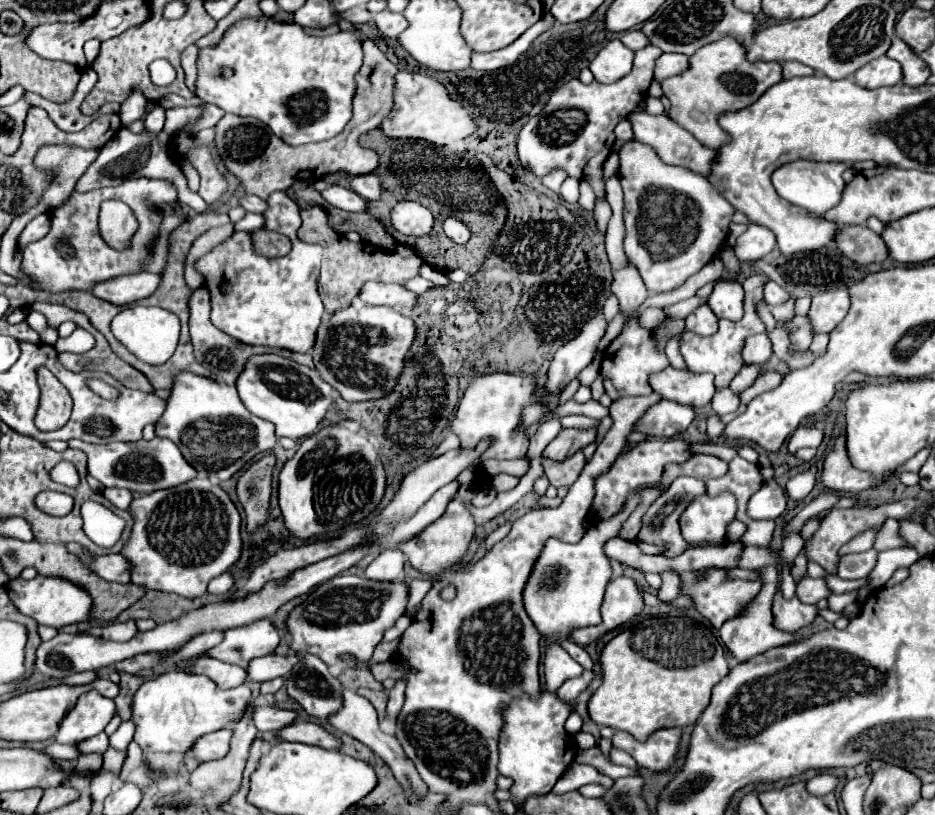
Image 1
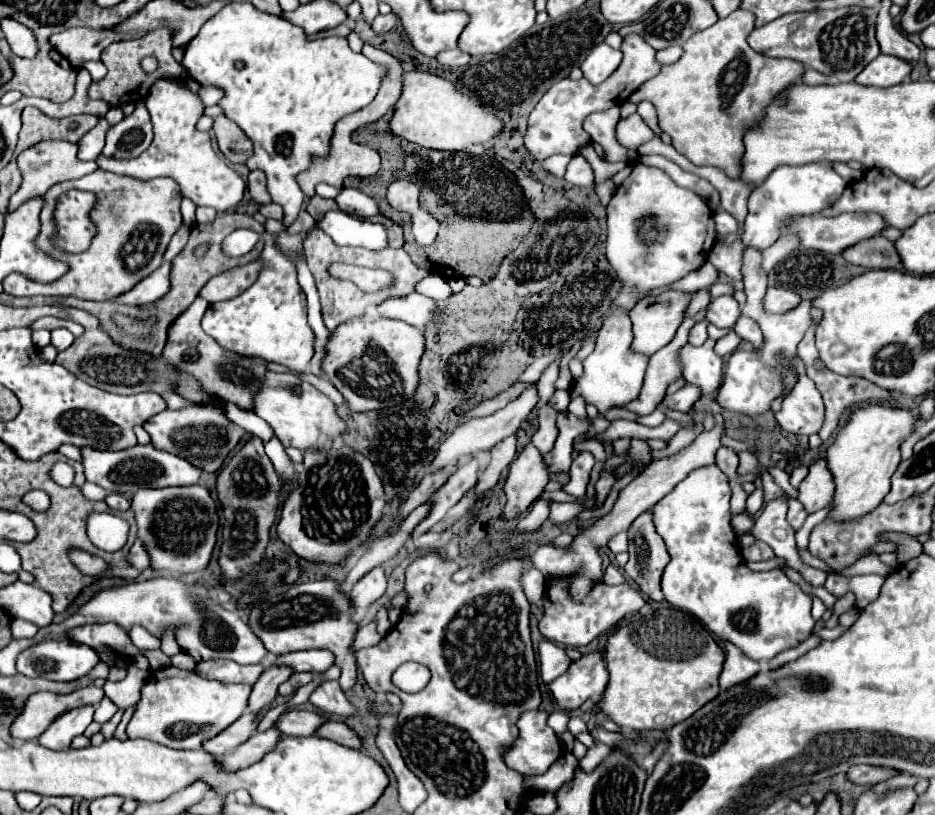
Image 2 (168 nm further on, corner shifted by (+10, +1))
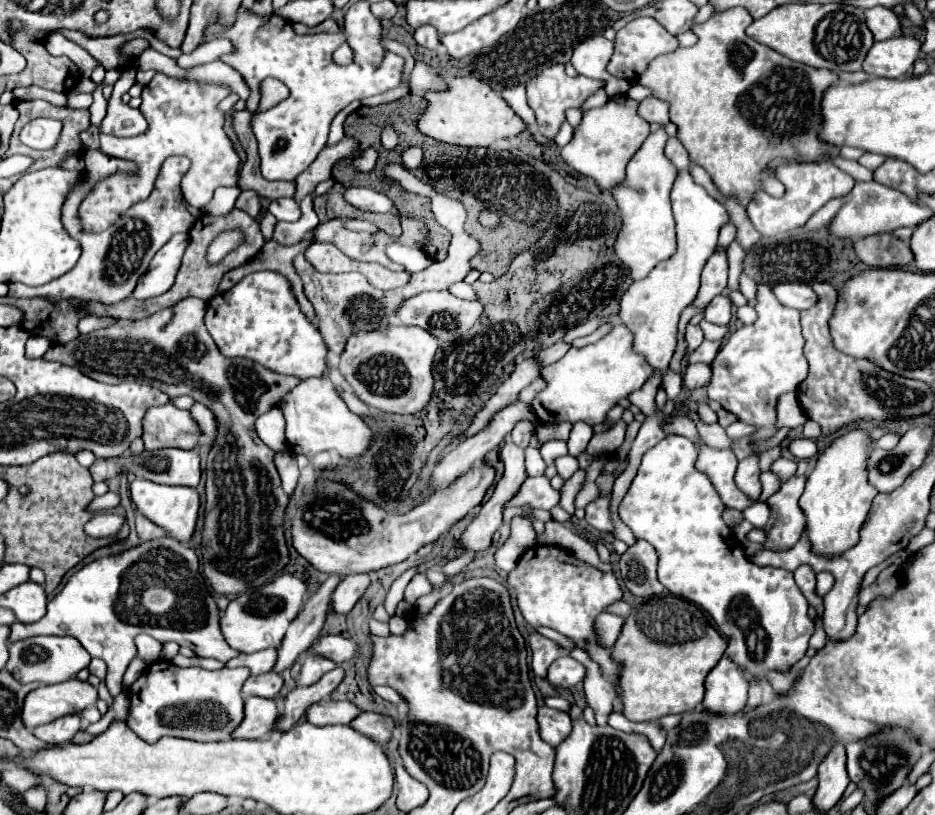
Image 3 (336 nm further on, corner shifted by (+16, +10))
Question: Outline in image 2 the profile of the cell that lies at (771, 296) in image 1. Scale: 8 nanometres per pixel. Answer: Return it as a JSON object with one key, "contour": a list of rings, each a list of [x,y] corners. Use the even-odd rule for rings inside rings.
{"contour":[[[770,287],[770,289],[766,291],[766,297],[764,297],[764,307],[766,307],[766,311],[770,311],[770,313],[786,313],[786,311],[794,309],[800,301],[802,301],[800,295],[796,295],[794,291]]]}

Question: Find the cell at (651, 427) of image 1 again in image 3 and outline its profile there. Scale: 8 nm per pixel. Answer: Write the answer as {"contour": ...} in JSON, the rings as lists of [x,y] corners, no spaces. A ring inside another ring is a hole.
{"contour":[[[696,364],[696,366],[688,366],[686,368],[686,374],[682,376],[682,386],[688,388],[688,390],[694,390],[694,388],[702,388],[704,384],[708,384],[712,376],[712,370],[708,364]]]}

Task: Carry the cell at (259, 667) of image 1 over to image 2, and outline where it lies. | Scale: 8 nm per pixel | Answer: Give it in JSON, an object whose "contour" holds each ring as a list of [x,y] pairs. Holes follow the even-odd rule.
{"contour":[[[310,649],[310,651],[296,651],[280,655],[278,665],[290,665],[296,671],[312,671],[312,673],[324,673],[334,665],[334,655],[326,649]]]}

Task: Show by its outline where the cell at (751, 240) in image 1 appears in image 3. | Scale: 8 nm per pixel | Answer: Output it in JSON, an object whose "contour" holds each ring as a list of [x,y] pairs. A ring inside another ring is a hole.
{"contour":[[[800,162],[800,164],[782,164],[776,168],[774,176],[786,186],[782,198],[774,198],[764,190],[758,190],[748,204],[748,218],[752,226],[762,236],[776,236],[790,232],[802,226],[818,208],[822,208],[830,198],[840,198],[850,194],[854,186],[854,178],[836,168],[832,162]]]}

